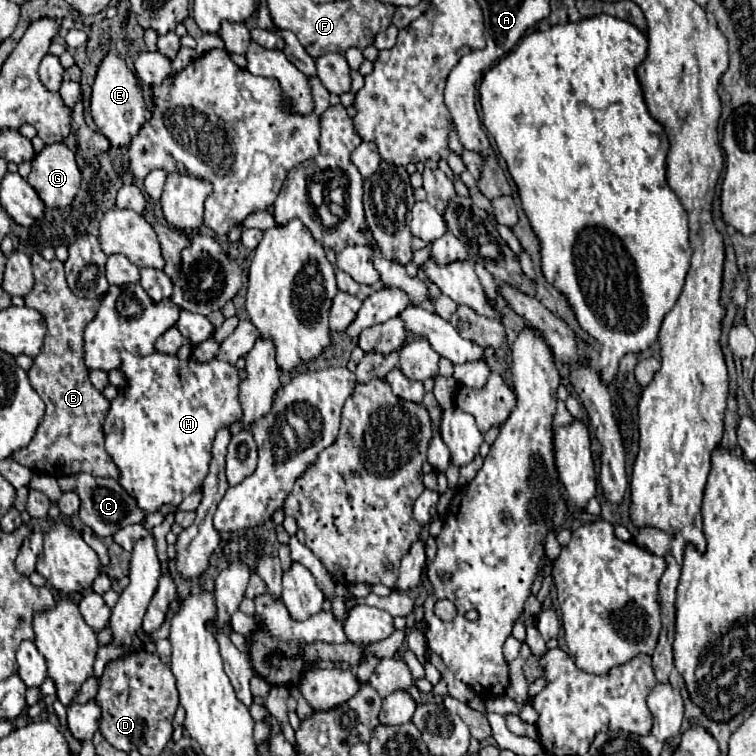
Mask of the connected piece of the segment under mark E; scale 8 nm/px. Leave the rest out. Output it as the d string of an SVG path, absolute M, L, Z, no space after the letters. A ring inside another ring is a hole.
M110 51L98 65L90 95L90 115L98 127L98 133L102 133L114 147L128 147L148 117L140 81L126 59L122 59L116 51Z

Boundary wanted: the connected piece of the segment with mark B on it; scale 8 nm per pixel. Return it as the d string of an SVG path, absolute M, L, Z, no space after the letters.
M40 253L32 255L32 271L36 285L24 297L26 307L36 309L46 321L46 337L40 353L34 357L34 363L28 371L30 385L46 403L44 419L40 421L32 441L14 451L12 459L28 467L34 473L44 473L52 477L74 475L80 471L98 475L98 477L118 477L118 469L110 455L104 449L104 435L100 431L102 419L110 403L102 397L98 389L92 387L88 379L88 369L84 365L84 329L94 319L100 299L80 299L66 285L64 265L54 261L44 261Z

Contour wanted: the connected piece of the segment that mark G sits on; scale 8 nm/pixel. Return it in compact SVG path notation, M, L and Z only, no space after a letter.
M66 143L46 145L32 159L32 171L26 179L48 209L68 207L80 189L80 169L74 151Z

